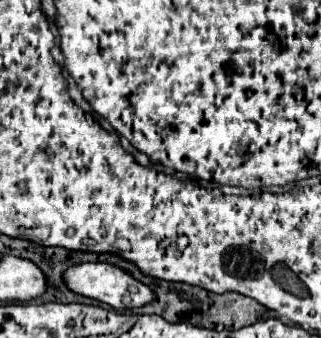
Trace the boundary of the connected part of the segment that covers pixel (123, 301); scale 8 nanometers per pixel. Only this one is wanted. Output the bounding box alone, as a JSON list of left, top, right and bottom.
[65,262,155,310]

